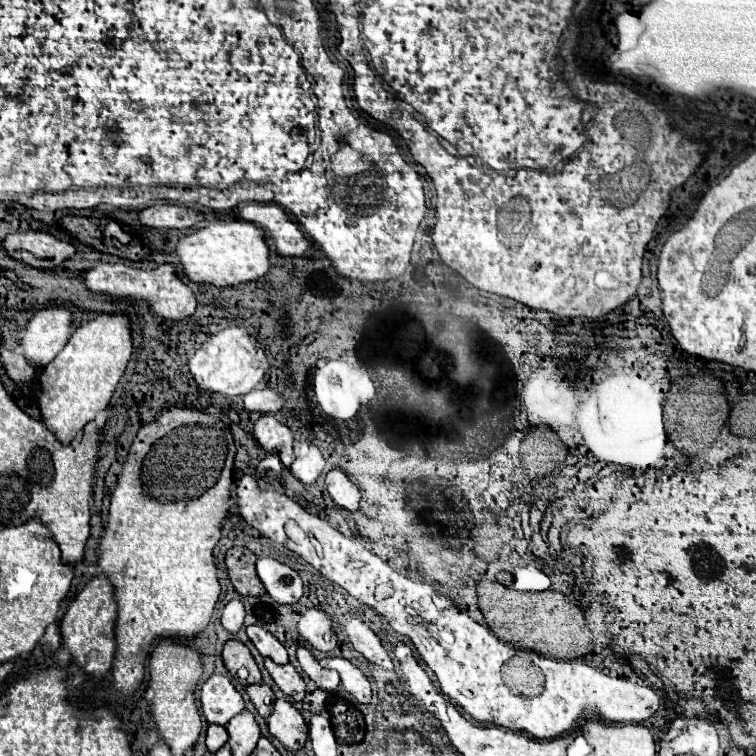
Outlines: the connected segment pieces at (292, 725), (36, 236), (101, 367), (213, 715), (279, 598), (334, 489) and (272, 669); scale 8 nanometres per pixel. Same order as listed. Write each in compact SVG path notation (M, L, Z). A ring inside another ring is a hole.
M281 698L273 704L273 712L271 712L267 724L269 724L271 736L277 738L287 750L297 752L305 746L307 724L289 700Z
M15 232L5 236L1 244L11 258L33 268L55 268L75 254L75 248L69 242L43 232Z
M99 314L95 320L81 324L71 334L69 342L57 354L57 358L43 368L37 386L41 422L59 438L61 444L71 444L75 434L107 408L109 398L125 372L131 352L133 346L129 320L123 316ZM45 380L51 380L53 388L41 390Z
M209 676L199 690L201 710L211 724L225 726L233 716L243 712L243 698L227 676Z
M257 560L257 576L263 582L267 594L279 604L297 604L303 594L303 582L295 570L273 560Z
M339 468L327 472L325 476L325 486L327 486L327 492L331 496L331 500L349 510L349 512L355 512L359 508L359 490L355 488L355 484L347 478L347 474Z
M265 658L265 668L269 672L269 676L273 678L273 682L279 686L279 690L291 700L291 702L301 702L305 696L305 682L303 678L297 674L297 670L291 664L279 666L273 660Z

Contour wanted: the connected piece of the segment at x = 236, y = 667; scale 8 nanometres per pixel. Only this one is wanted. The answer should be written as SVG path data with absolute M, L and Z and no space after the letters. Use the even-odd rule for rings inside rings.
M227 640L225 642L225 646L223 646L223 664L229 670L229 674L241 686L249 686L249 684L259 684L261 682L261 672L257 668L251 652L239 640Z

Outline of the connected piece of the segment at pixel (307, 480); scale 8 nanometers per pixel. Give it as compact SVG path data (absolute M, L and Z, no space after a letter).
M307 440L295 444L295 460L289 466L289 470L299 482L303 482L305 486L313 484L321 476L323 468L325 468L325 458L321 456L317 446L313 446Z

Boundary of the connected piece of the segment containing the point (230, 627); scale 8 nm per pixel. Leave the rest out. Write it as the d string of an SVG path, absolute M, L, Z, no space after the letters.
M231 600L225 608L223 608L223 614L221 614L221 624L227 632L235 634L239 632L239 628L243 626L243 618L245 618L245 610L243 610L243 604L241 600Z

